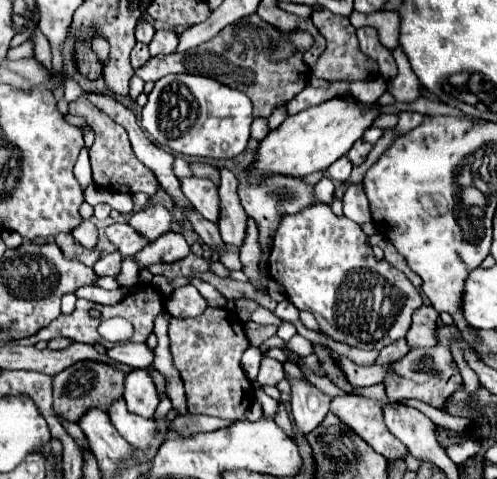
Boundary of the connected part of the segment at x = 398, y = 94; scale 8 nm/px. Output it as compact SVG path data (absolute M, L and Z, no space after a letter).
M400 45L393 50L395 62L399 66L399 74L395 80L389 82L387 92L395 98L395 102L415 102L420 96L420 83L417 76L411 72L411 64Z

